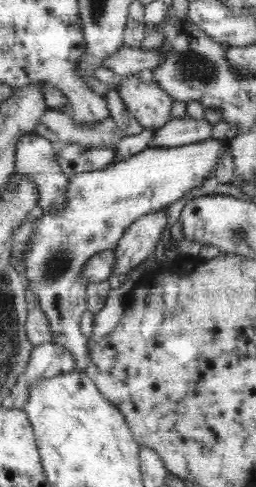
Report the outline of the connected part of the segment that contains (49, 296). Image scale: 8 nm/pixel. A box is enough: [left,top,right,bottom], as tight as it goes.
[21,140,229,373]

